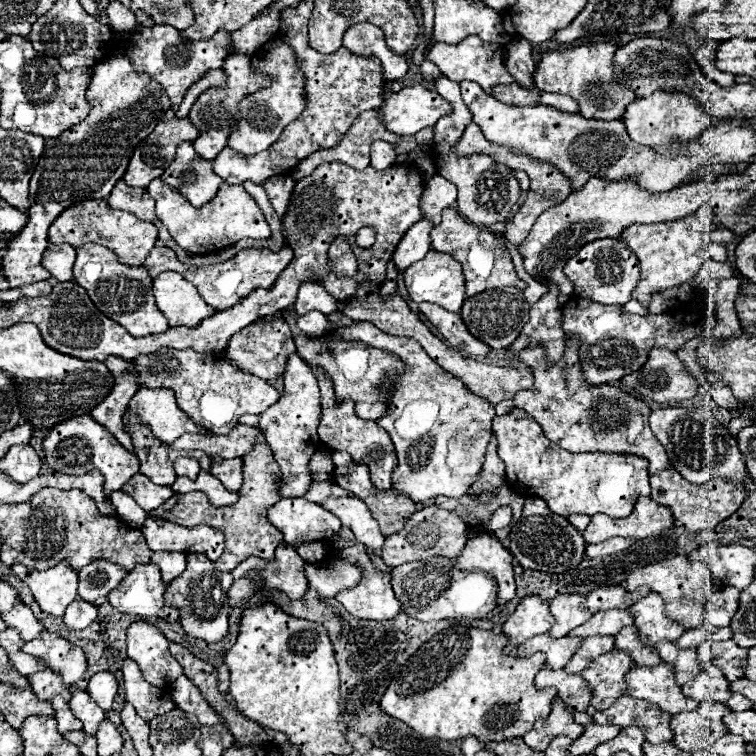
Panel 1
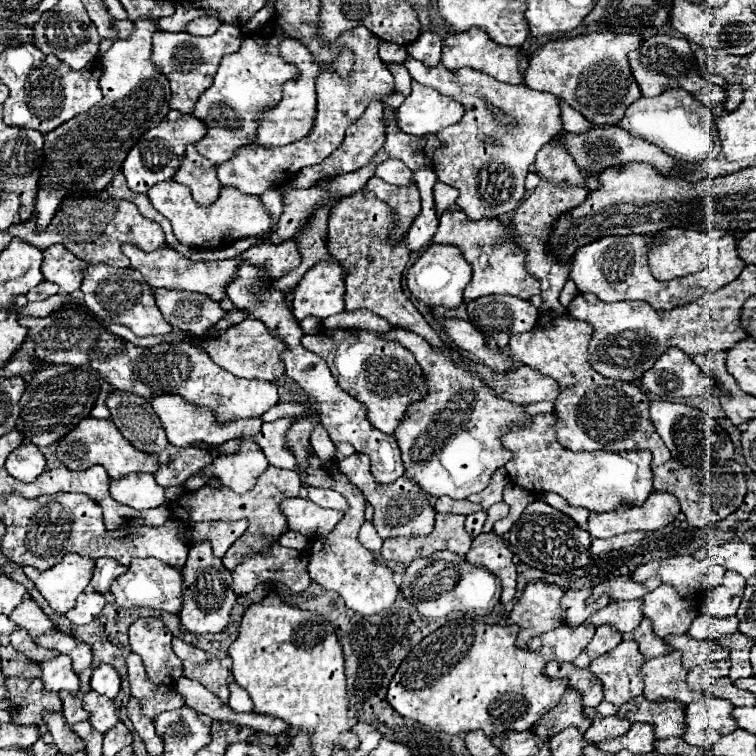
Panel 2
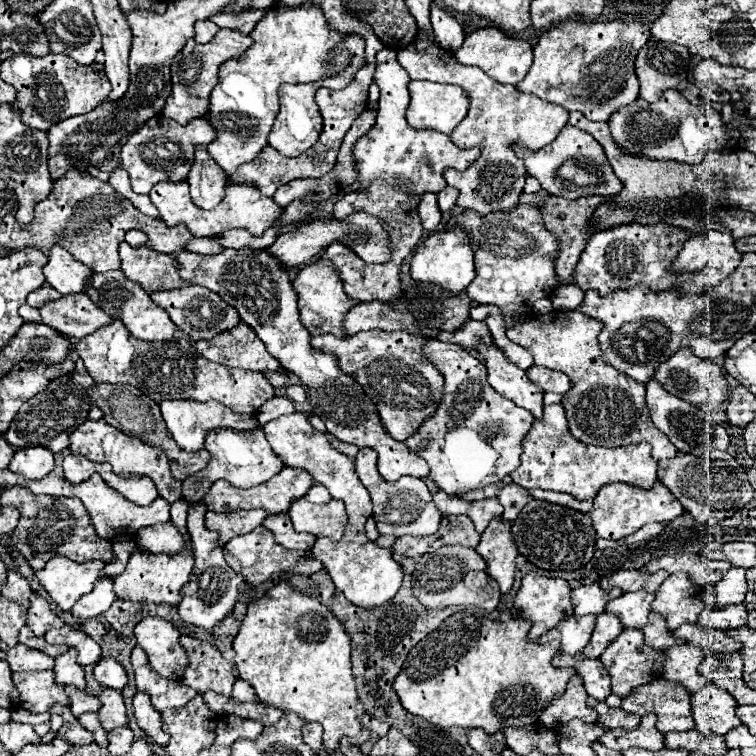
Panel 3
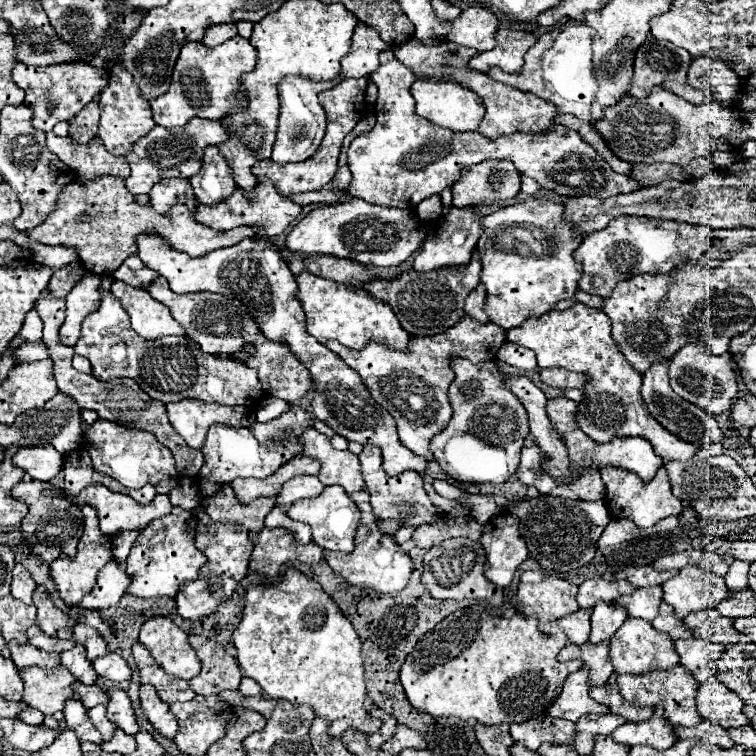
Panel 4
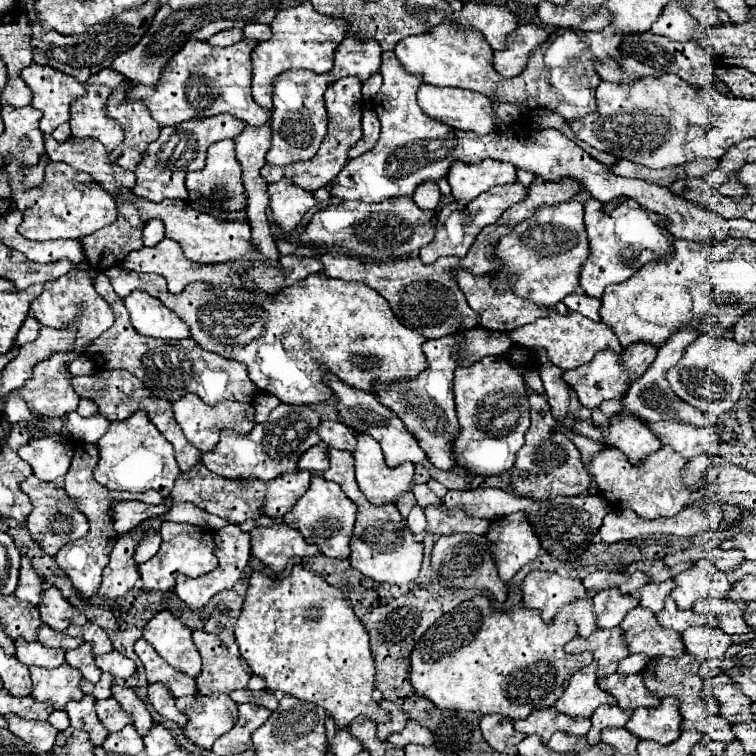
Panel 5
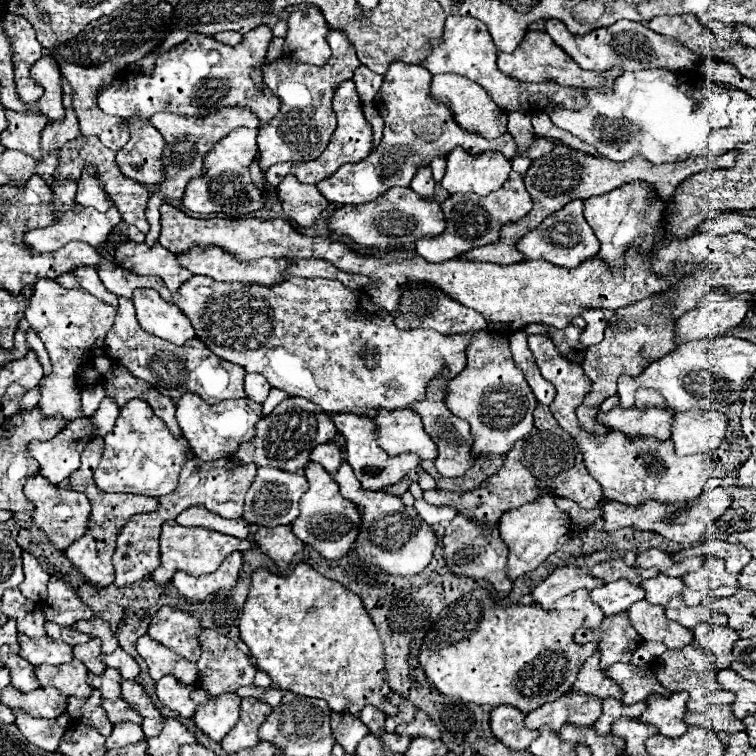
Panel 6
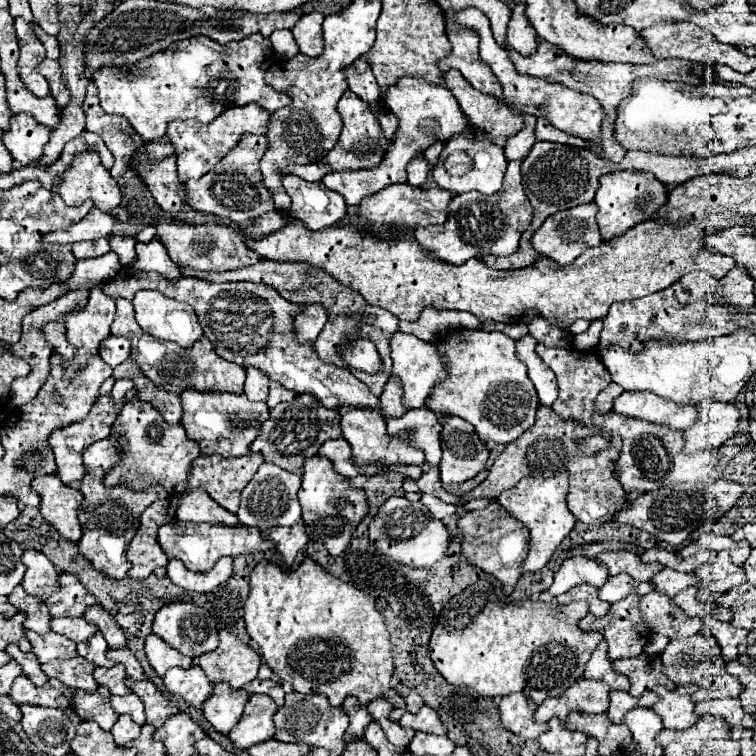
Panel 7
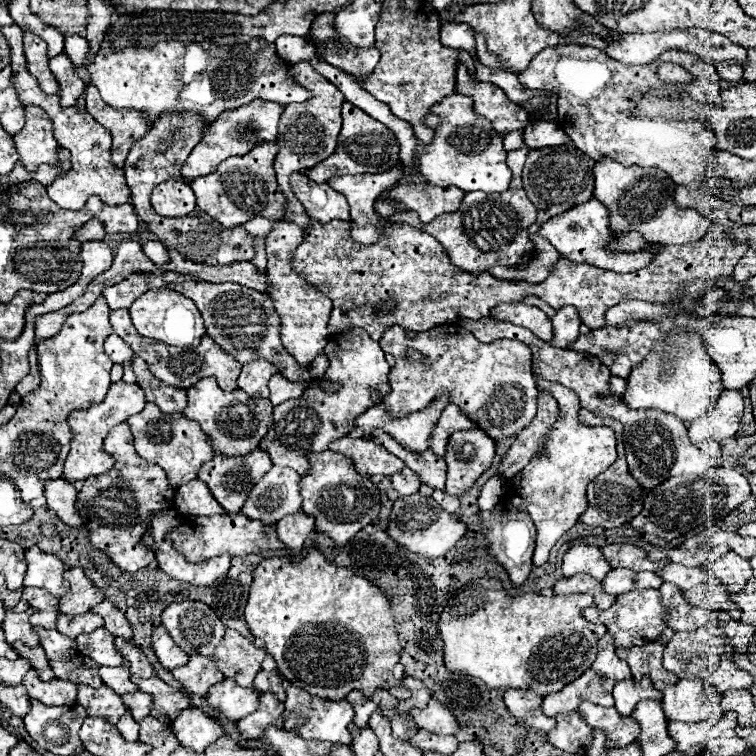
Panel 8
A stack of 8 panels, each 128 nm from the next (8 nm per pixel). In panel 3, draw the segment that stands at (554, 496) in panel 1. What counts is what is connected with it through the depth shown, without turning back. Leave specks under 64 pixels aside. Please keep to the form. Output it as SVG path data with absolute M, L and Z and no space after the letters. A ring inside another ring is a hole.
M550 404L544 406L542 420L536 420L524 436L520 466L510 474L510 480L522 488L566 492L578 500L594 498L608 482L628 482L648 490L658 476L658 462L650 456L650 450L650 444L630 444L626 448L594 448L594 444L580 444L580 440L570 436L562 404Z

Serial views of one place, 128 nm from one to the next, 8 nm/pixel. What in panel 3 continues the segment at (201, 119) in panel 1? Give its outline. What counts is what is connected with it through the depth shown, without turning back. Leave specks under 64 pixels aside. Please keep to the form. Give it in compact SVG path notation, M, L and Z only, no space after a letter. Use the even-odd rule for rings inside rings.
M284 6L270 8L250 32L250 38L260 38L248 48L246 58L230 60L222 64L220 82L210 96L210 124L218 138L208 144L208 154L220 164L220 168L232 176L238 166L258 158L268 144L268 134L278 114L278 88L286 82L318 82L322 78L336 76L350 66L348 50L340 44L348 38L338 30L330 30L320 6ZM340 48L340 50L338 50ZM334 56L334 64L328 58Z

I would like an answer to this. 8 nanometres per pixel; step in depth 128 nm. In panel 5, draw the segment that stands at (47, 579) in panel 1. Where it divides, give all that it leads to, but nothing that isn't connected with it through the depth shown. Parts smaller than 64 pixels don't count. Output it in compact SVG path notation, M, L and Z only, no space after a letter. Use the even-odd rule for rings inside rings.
M80 444L76 448L76 452L74 452L70 472L66 474L66 492L68 492L70 498L76 498L78 500L78 508L86 514L86 518L90 522L90 532L82 540L66 544L54 556L56 562L58 562L58 566L70 576L74 588L84 598L94 596L96 594L96 588L100 588L100 584L102 584L102 572L104 572L104 568L108 564L110 552L112 552L114 542L118 538L118 534L114 532L114 528L110 524L110 504L116 504L118 500L140 500L140 502L158 506L158 504L164 502L164 498L158 496L158 492L154 492L154 490L146 490L142 494L134 494L134 492L116 492L116 490L104 488L102 484L98 484L92 478L92 470L96 466L96 460L98 460L98 448L96 448L96 444Z

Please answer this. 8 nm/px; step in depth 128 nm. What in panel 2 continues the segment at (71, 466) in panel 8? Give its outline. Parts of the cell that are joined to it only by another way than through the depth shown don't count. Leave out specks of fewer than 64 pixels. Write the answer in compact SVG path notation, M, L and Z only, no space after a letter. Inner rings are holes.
M22 444L20 448L16 448L4 466L10 476L14 476L16 480L22 482L34 482L46 468L46 458L44 454L34 446L34 444Z

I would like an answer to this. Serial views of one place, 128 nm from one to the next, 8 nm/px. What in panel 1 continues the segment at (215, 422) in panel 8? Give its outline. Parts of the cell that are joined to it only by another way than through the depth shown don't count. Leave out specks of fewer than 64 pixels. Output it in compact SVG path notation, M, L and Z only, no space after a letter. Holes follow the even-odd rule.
M140 388L130 400L130 414L140 416L150 426L154 436L172 444L182 434L210 434L200 424L194 424L176 404L174 392Z

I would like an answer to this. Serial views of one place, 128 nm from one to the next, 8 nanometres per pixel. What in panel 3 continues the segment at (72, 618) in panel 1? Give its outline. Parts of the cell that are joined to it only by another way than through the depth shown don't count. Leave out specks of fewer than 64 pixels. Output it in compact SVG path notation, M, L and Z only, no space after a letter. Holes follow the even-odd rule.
M102 576L102 578L96 582L94 590L92 590L90 594L82 596L82 598L74 604L72 614L74 614L76 618L86 620L86 618L94 618L94 616L106 612L106 610L112 606L112 602L116 600L114 586L112 586L112 584L114 584L114 578L104 578L104 576Z

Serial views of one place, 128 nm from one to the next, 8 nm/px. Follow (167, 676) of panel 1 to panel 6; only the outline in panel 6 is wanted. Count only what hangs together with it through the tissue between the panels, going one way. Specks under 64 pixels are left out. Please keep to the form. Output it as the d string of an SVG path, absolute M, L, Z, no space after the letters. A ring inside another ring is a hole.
M162 608L156 612L156 616L150 622L148 636L154 638L156 642L164 644L166 648L178 652L190 662L196 662L202 646L200 646L200 632L204 628L200 626L200 620L192 616L190 612L182 612L178 608Z

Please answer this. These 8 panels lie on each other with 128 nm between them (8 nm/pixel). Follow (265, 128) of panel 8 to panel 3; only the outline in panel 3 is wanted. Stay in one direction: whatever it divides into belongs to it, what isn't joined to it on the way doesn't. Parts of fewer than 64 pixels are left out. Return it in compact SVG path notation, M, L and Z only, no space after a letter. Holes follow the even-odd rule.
M156 118L146 122L136 134L122 146L122 166L130 176L132 190L136 194L148 194L158 182L182 182L186 180L198 144L210 144L216 138L214 128L206 118L196 118L186 126L176 124L170 118Z

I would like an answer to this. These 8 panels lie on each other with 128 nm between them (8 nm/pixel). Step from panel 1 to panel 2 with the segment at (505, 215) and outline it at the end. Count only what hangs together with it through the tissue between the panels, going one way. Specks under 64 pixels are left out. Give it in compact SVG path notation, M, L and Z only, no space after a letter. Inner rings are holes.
M412 56L406 58L404 66L412 80L428 84L464 104L466 114L462 120L438 132L444 146L434 154L434 172L438 180L460 190L456 200L460 210L464 210L470 220L494 218L514 210L526 192L524 180L530 172L530 164L536 160L536 152L562 130L560 100L546 92L534 92L524 84L502 84L470 68L460 68L458 72L450 72L442 64L428 68ZM488 104L498 108L504 114L504 120L498 120Z

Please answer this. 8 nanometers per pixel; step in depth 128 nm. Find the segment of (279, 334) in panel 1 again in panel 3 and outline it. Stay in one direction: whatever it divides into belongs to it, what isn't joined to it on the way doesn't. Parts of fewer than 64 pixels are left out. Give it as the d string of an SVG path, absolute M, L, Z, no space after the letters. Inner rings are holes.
M83 292L62 296L58 302L42 306L40 314L44 324L74 338L82 338L98 326L110 324L110 316L106 316L106 312L102 312ZM238 324L236 328L232 328L232 332L220 334L212 340L192 342L192 344L204 358L230 368L264 372L280 366L278 360L268 354L268 350L254 334L254 330L246 324Z

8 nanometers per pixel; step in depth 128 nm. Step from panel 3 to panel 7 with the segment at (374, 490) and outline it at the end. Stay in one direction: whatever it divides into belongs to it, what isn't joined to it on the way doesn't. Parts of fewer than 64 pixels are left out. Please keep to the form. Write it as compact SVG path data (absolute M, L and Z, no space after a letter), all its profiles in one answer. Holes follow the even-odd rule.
M354 408L346 412L340 420L342 426L342 436L350 442L352 446L352 456L358 466L368 464L368 462L382 462L386 466L390 464L408 464L408 466L420 466L424 464L424 456L420 448L414 448L412 444L406 444L406 436L390 436L386 432L386 420L378 410L372 408Z

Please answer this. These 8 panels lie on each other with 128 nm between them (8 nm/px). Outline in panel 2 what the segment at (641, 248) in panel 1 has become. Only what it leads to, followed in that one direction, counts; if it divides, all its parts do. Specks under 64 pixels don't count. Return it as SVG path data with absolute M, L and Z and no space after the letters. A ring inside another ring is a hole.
M666 228L662 234L666 236L666 244L658 244L650 252L650 270L656 280L666 282L708 268L708 264L704 264L702 234L682 228Z

